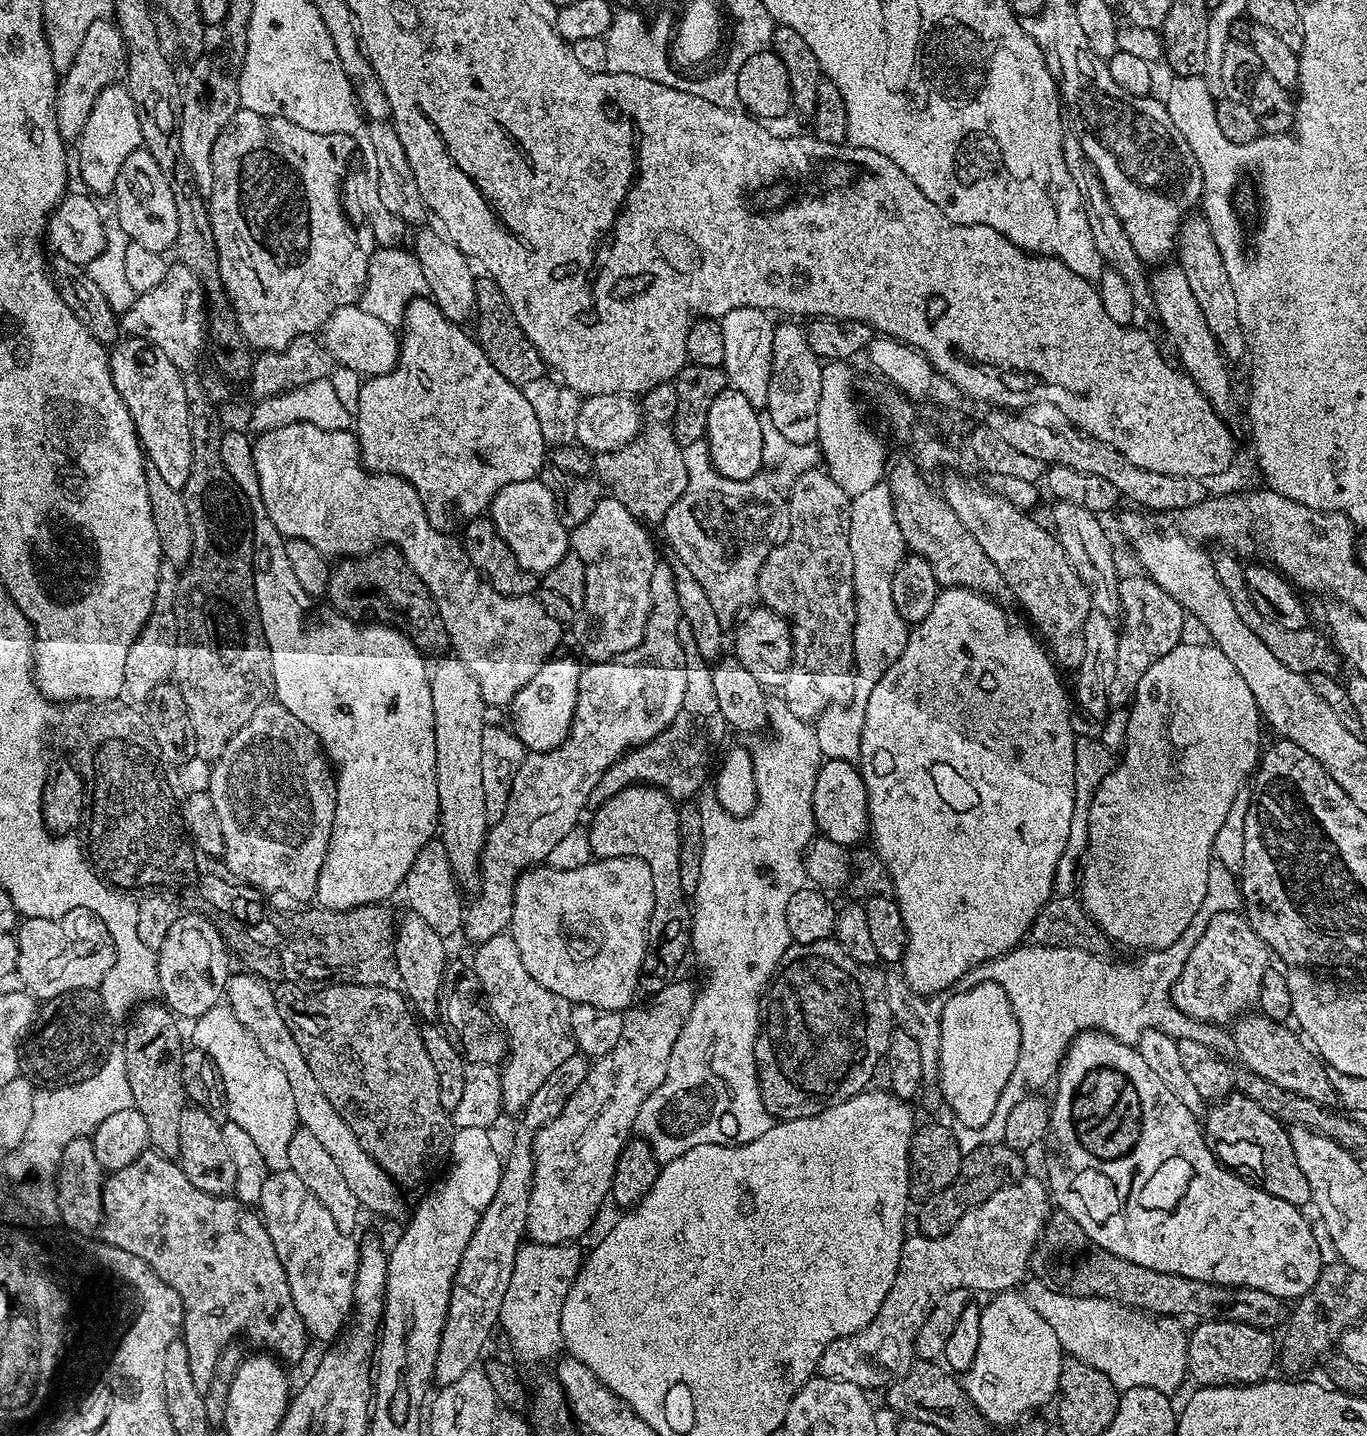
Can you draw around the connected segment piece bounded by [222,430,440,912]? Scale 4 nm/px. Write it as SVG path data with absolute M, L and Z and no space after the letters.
M225 431L222 438L222 466L234 478L234 482L240 487L244 499L248 501L252 518L252 569L254 570L254 594L260 611L262 630L266 634L266 642L270 646L270 658L274 670L274 700L275 703L286 706L305 726L320 739L320 745L328 753L328 759L334 769L336 778L336 809L334 810L334 830L330 834L330 842L326 850L326 862L322 862L322 870L318 874L318 886L315 899L322 908L329 908L332 912L345 912L348 908L364 907L367 904L380 904L387 896L392 896L401 891L406 874L410 866L414 866L414 858L418 858L418 850L430 843L438 832L440 819L440 803L438 802L438 782L436 781L436 747L434 746L434 702L430 694L429 665L424 665L425 653L412 645L412 639L405 636L398 628L385 626L379 622L367 622L368 624L355 624L357 621L350 616L343 616L335 612L331 606L325 606L317 602L313 596L306 594L294 578L294 570L290 566L290 558L286 558L285 537L280 535L278 526L270 522L266 506L260 497L258 486L258 474L254 470L254 454L252 453L253 441L249 433Z

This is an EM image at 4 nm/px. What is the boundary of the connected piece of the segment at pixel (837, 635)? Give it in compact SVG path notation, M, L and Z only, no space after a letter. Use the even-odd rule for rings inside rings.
M817 466L802 474L796 482L794 482L791 491L786 496L788 509L790 510L790 538L786 542L782 542L777 548L773 548L772 552L764 560L762 570L758 574L758 582L756 583L756 591L758 600L763 607L768 608L771 612L777 612L779 616L783 616L788 622L789 628L792 629L792 669L788 671L788 677L782 689L783 707L790 710L790 714L794 714L794 718L802 718L809 722L815 721L817 717L823 715L827 708L843 705L852 699L854 694L854 678L856 677L852 655L854 654L854 622L856 621L856 599L854 598L854 558L850 554L850 506L852 505L850 497L846 494L846 490L842 490L842 486L838 486L838 482L834 482L834 478L828 476L827 471L823 467Z

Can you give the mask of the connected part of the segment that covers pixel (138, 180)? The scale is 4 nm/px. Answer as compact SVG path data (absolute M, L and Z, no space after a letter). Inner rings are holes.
M144 147L137 148L130 154L130 158L126 158L126 162L122 162L122 170L118 170L114 200L117 200L117 212L114 212L114 218L122 226L122 230L126 230L131 243L163 253L167 253L175 245L178 238L178 209L174 206L174 194L170 194L166 174L162 174L158 162L154 162L154 158Z

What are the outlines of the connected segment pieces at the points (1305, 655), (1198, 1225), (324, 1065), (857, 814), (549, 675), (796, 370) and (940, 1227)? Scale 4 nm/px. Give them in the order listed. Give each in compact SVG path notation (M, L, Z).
M1217 555L1212 562L1214 570L1218 574L1218 582L1222 582L1222 586L1226 586L1226 594L1230 594L1230 602L1234 602L1234 610L1238 610L1242 622L1246 622L1246 626L1250 626L1250 630L1254 630L1254 634L1258 634L1258 638L1262 638L1262 643L1270 650L1270 654L1274 654L1274 658L1278 658L1278 662L1282 662L1282 666L1290 666L1290 670L1295 672L1331 673L1333 671L1332 654L1334 655L1334 645L1331 639L1323 631L1315 632L1315 627L1312 626L1302 630L1286 630L1286 626L1278 626L1278 622L1266 618L1266 614L1261 614L1258 606L1254 606L1254 601L1250 598L1250 590L1246 590L1245 565L1235 555L1224 555L1228 556L1219 557Z
M1081 1032L1064 1054L1060 1062L1060 1069L1054 1077L1056 1097L1050 1100L1050 1111L1046 1116L1046 1145L1048 1144L1048 1176L1046 1187L1054 1201L1055 1207L1064 1212L1078 1224L1092 1239L1093 1244L1106 1249L1118 1258L1126 1258L1126 1262L1138 1262L1138 1266L1146 1266L1150 1270L1182 1274L1182 1278L1198 1278L1198 1282L1214 1282L1231 1288L1253 1288L1266 1290L1270 1294L1281 1298L1298 1298L1306 1294L1314 1286L1322 1267L1320 1248L1316 1245L1316 1236L1303 1216L1301 1209L1295 1204L1286 1202L1282 1198L1274 1198L1264 1188L1255 1183L1243 1180L1243 1175L1233 1169L1224 1167L1215 1154L1208 1149L1204 1141L1204 1133L1198 1123L1197 1113L1186 1110L1162 1081L1142 1062L1142 1054L1135 1047L1106 1036L1103 1032Z
M284 982L279 985L278 998L280 1010L283 1011L284 1015L283 1021L286 1025L291 1025L298 1049L301 1050L302 1057L310 1066L310 1071L314 1074L315 1081L318 1082L318 1086L321 1087L322 1092L329 1100L329 1104L334 1106L334 1110L350 1126L350 1130L353 1131L354 1137L361 1144L362 1150L366 1154L370 1154L370 1158L374 1158L374 1162L378 1162L378 1166L382 1166L382 1170L386 1170L386 1174L392 1177L397 1184L407 1186L407 1184L414 1183L415 1180L426 1179L428 1172L434 1171L439 1166L440 1160L442 1164L442 1161L448 1155L448 1148L452 1144L454 1125L449 1112L444 1109L442 1102L438 1102L438 1074L434 1074L434 1062L430 1062L430 1054L426 1054L426 1046L422 1042L422 1034L420 1033L421 1025L416 1024L417 1017L414 1015L403 991L390 987L376 984L362 985L361 988L332 988L332 991L311 995L306 988L300 987L299 983Z
M824 760L821 763L812 791L812 813L816 832L830 842L841 846L856 846L863 841L860 840L863 836L865 839L869 835L868 795L857 765L833 760Z
M559 656L549 658L538 674L518 690L510 705L511 731L524 743L528 752L549 752L551 748L557 748L567 738L572 725L582 668L570 657Z
M777 323L772 343L772 377L766 410L783 437L798 444L810 444L818 434L818 398L822 394L822 364L810 350L807 331L799 323Z
M1003 1142L992 1143L977 1143L975 1145L977 1148L969 1156L967 1153L961 1159L960 1169L954 1182L950 1182L950 1186L938 1190L938 1194L926 1198L919 1205L920 1213L916 1216L916 1224L920 1227L917 1228L919 1235L930 1238L944 1236L974 1206L986 1202L986 1198L990 1198L990 1194L994 1194L1000 1188L1005 1188L1012 1181L1019 1180L1025 1175L1024 1160L1020 1157L1023 1155L1017 1149L1009 1148Z

